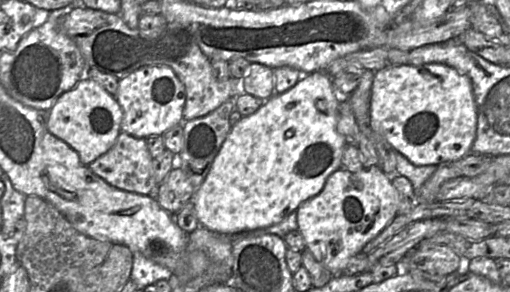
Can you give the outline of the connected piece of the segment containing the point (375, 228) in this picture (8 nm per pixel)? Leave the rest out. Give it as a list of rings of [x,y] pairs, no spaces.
[[[379,166],[363,168],[350,172],[339,168],[329,175],[321,192],[302,203],[296,210],[298,231],[301,233],[306,249],[326,267],[333,276],[343,274],[349,260],[361,253],[363,247],[374,239],[398,214],[400,195]]]

